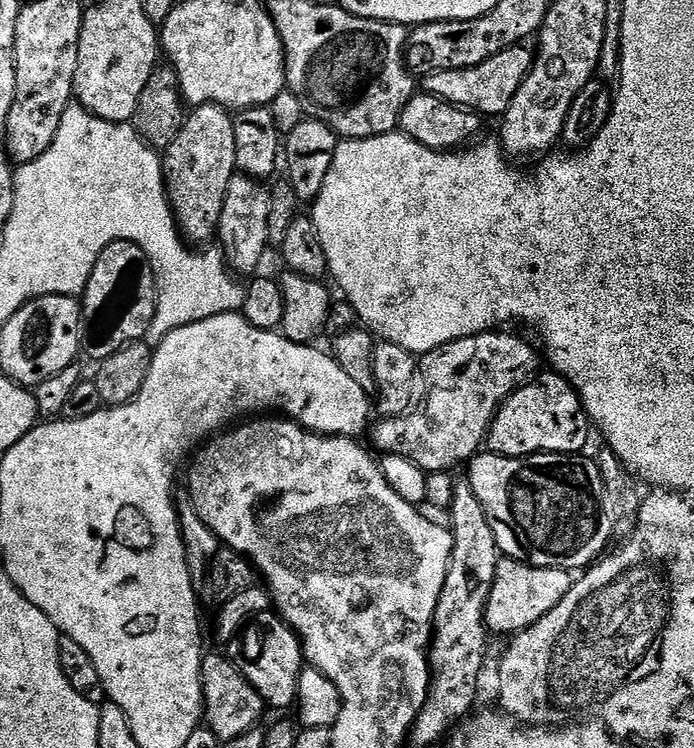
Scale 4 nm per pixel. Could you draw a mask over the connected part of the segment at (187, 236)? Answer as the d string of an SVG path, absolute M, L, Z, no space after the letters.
M197 104L185 118L184 124L178 127L178 138L170 142L163 153L164 189L168 191L168 205L175 214L177 228L181 237L190 244L194 242L209 243L210 238L217 235L218 224L222 214L223 203L226 202L227 190L238 169L235 160L235 140L233 113L217 104Z

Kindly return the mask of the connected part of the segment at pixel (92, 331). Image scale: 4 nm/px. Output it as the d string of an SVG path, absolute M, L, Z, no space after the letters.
M115 240L110 247L102 250L82 293L82 311L84 313L82 352L93 362L110 358L110 354L122 350L128 344L143 341L151 333L156 313L156 275L139 246L129 240Z

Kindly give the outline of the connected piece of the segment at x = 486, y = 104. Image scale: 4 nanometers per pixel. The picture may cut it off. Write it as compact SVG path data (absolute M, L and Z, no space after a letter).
M515 44L513 48L502 50L502 54L494 54L494 58L486 58L486 62L478 62L478 66L470 66L462 70L442 70L431 72L423 77L422 88L425 93L434 98L442 98L460 108L467 108L469 112L479 114L481 117L503 117L504 111L514 102L514 94L518 94L518 86L530 74L533 49L524 44Z

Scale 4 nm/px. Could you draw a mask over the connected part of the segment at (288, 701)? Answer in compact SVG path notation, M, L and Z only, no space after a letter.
M265 614L256 617L250 625L250 631L232 641L230 659L244 675L246 682L250 682L254 690L258 690L269 709L293 707L297 703L299 676L306 667L304 647L300 644L299 634L280 619L279 615Z

